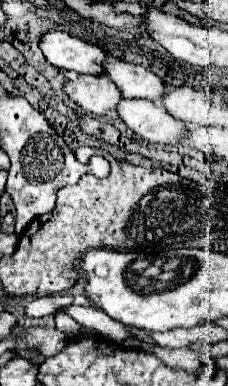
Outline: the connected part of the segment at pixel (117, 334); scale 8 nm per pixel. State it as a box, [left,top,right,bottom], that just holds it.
[65,306,133,344]

